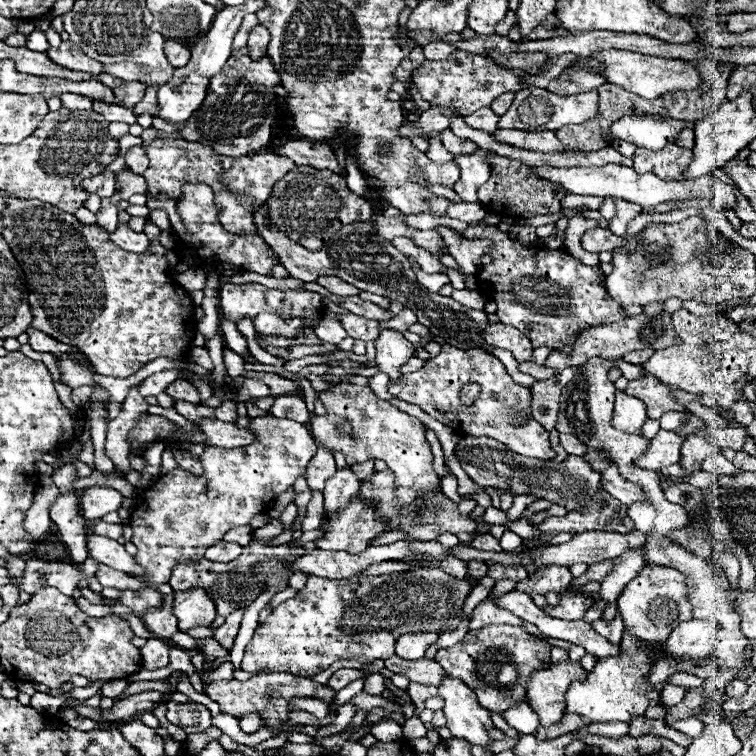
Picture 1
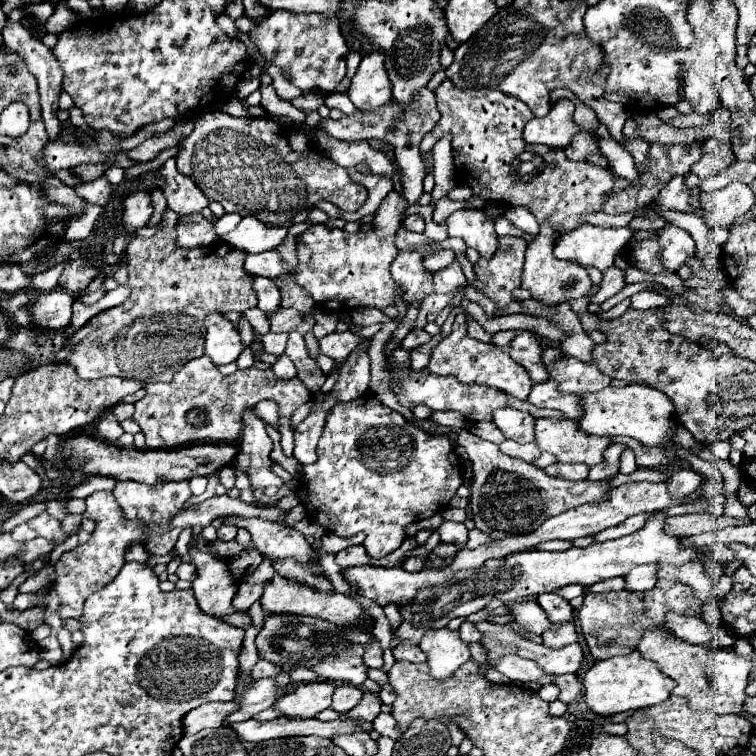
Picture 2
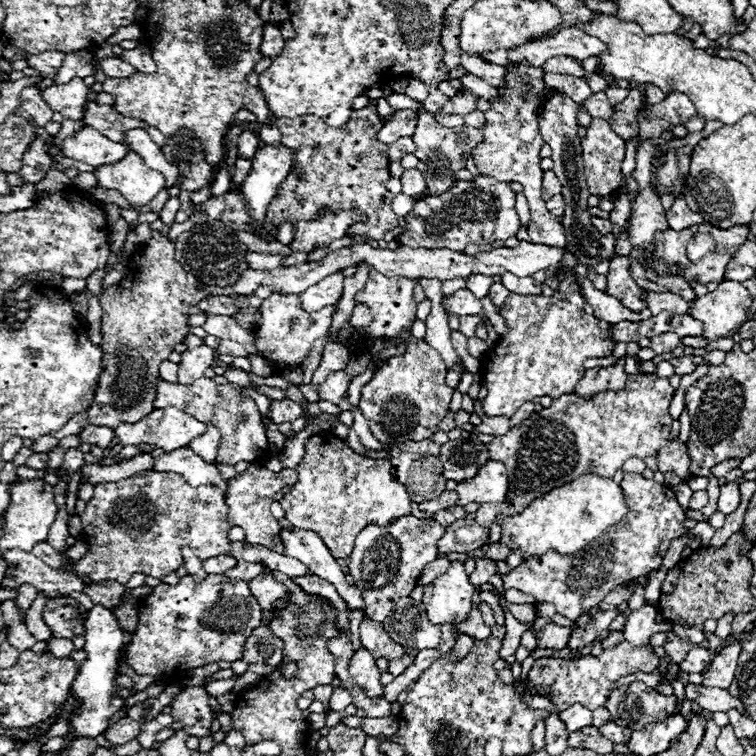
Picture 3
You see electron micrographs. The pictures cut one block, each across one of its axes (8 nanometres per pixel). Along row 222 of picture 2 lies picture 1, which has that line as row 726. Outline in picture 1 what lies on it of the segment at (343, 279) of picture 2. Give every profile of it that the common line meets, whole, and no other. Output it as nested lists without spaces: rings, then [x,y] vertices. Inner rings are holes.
[[[394,720],[388,722],[380,722],[372,726],[372,734],[380,740],[380,742],[394,742],[402,738],[402,726],[396,724]]]

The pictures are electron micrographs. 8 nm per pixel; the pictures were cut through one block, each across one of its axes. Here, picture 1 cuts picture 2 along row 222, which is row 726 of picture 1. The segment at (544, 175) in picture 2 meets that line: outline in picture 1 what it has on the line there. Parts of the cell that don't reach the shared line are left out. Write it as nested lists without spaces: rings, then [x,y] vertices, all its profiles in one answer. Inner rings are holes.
[[[564,714],[564,718],[560,722],[556,722],[554,726],[550,726],[550,728],[538,726],[536,738],[540,738],[540,740],[558,738],[558,736],[568,734],[568,732],[574,732],[576,728],[582,728],[582,726],[584,726],[584,718],[580,718],[578,714]]]

